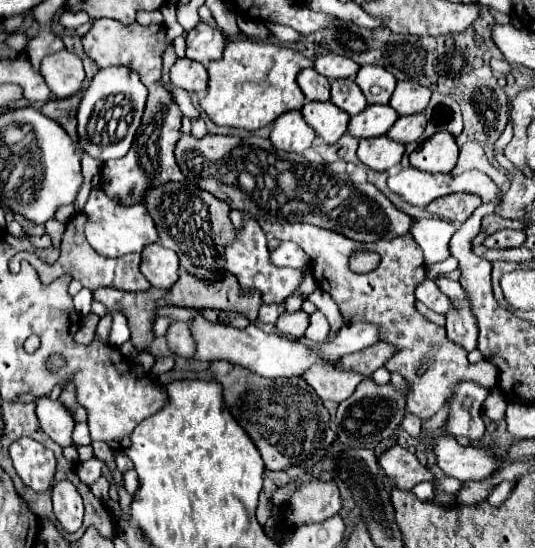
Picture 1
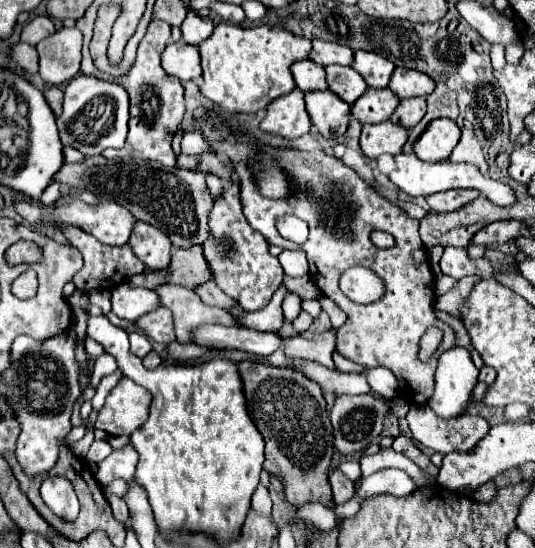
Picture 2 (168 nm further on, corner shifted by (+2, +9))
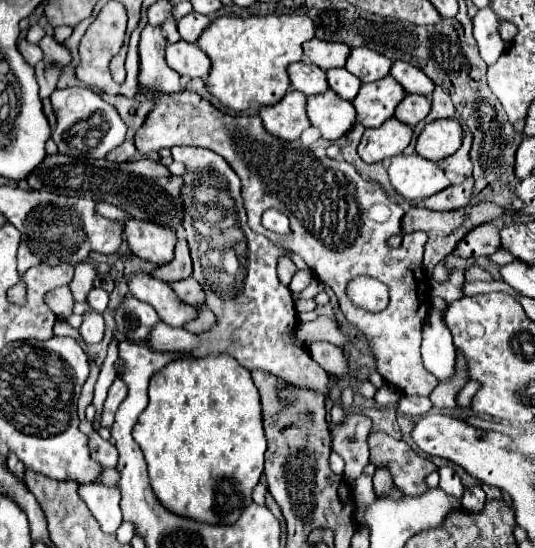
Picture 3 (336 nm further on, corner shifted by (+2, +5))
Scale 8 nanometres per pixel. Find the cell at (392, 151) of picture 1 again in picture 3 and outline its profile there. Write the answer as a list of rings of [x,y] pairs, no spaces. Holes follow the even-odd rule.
[[[388,119],[382,127],[366,129],[360,141],[360,157],[366,163],[378,163],[386,157],[400,155],[412,139],[412,127],[398,119]]]

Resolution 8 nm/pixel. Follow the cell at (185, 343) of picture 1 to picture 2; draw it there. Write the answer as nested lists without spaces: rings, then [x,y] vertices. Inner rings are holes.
[[[158,307],[158,309],[142,315],[140,319],[134,321],[134,327],[136,327],[136,331],[144,333],[150,341],[164,343],[164,345],[176,341],[172,313],[166,307]]]

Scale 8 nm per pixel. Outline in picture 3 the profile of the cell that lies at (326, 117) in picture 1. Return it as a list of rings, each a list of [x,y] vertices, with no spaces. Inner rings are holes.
[[[332,89],[322,95],[310,95],[306,103],[308,119],[314,127],[320,129],[320,135],[328,141],[336,141],[344,137],[356,119],[354,105],[342,97],[338,97]]]

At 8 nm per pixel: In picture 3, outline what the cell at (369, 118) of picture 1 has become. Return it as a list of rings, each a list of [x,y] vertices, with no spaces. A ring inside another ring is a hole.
[[[390,75],[366,83],[360,87],[356,99],[352,101],[356,107],[356,121],[364,127],[380,127],[394,115],[396,105],[406,97],[406,91],[400,83],[396,83]]]

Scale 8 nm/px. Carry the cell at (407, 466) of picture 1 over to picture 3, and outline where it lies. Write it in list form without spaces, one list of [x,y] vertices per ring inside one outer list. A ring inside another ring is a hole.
[[[372,433],[368,443],[370,461],[374,465],[388,465],[394,483],[402,487],[406,495],[418,497],[430,489],[426,485],[426,477],[436,469],[436,465],[414,453],[408,443],[386,433]]]

